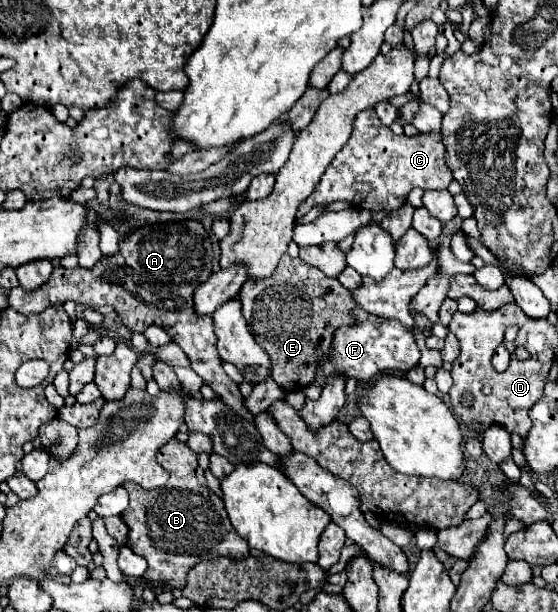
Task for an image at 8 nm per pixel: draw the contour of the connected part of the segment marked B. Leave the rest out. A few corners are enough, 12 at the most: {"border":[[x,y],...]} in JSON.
{"border":[[159,449],[169,481],[123,483],[127,545],[155,595],[205,559],[245,557],[197,453]]}

